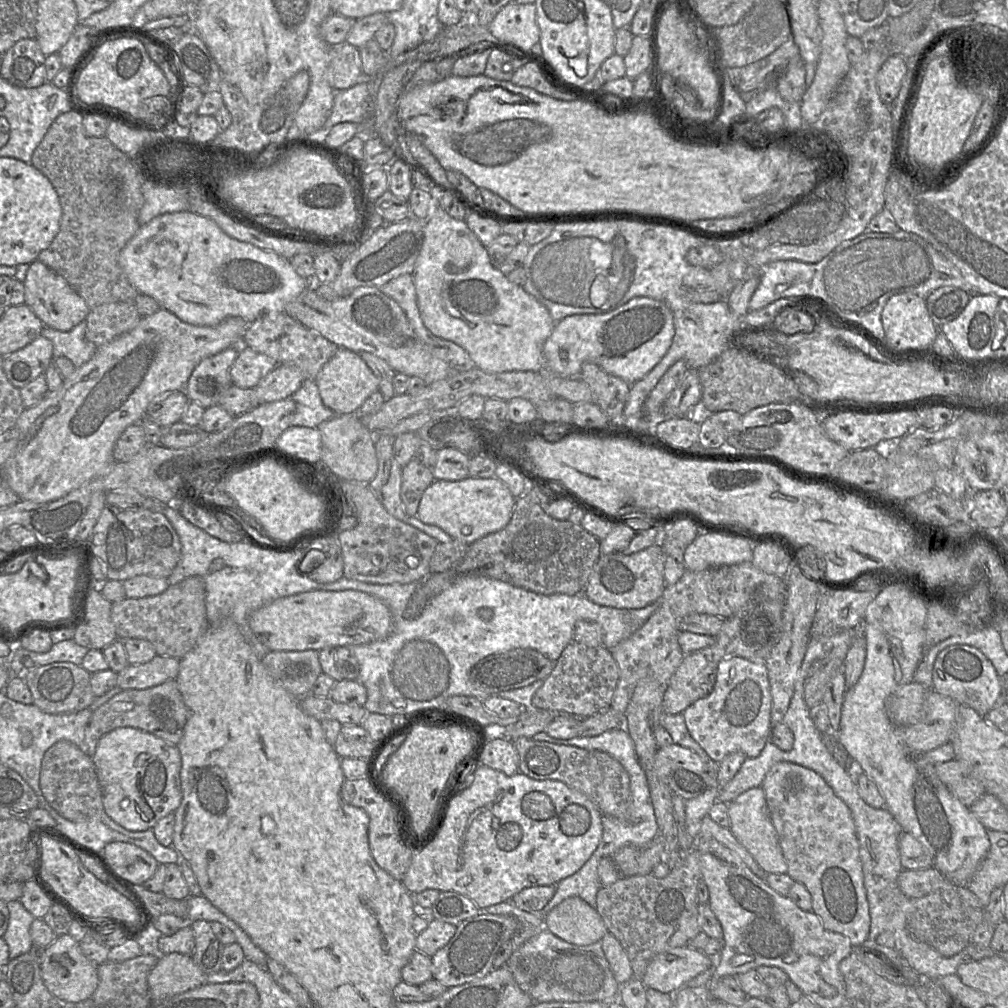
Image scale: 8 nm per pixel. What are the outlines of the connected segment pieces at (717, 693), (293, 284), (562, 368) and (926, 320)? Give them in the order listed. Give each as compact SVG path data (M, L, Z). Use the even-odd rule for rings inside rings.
M733 656L717 666L712 692L691 704L682 715L691 737L719 764L727 755L742 752L747 758L757 757L771 733L772 697L765 664Z
M180 211L165 213L153 218L150 222L141 225L136 234L127 242L119 256L120 266L130 283L139 293L153 297L160 305L182 321L197 326L215 326L229 317L240 317L248 323L252 323L268 312L285 312L286 305L296 300L309 285L309 280L296 273L290 260L285 259L274 252L256 247L250 243L239 241L227 235L214 221L201 216L193 211Z
M634 297L618 309L596 315L571 315L555 323L543 345L545 371L565 378L579 378L585 362L597 364L607 373L632 384L647 375L666 355L675 334L674 317L662 301Z
M899 293L887 301L882 313L881 322L885 332L883 339L899 353L937 353L932 344L939 332L927 309L926 300L912 293Z

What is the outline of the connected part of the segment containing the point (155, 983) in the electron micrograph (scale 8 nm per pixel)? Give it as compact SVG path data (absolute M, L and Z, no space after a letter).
M178 952L159 955L147 979L152 1007L154 1002L161 1002L205 984L206 976L195 964L192 955Z

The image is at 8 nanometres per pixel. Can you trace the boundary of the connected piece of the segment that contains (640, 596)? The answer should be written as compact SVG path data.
M654 544L644 550L633 554L601 554L593 566L583 594L591 601L605 606L619 609L639 609L653 602L659 601L665 590L664 580L665 556L662 547Z

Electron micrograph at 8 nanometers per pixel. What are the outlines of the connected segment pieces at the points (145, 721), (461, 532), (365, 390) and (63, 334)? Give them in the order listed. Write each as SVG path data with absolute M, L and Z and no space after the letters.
M168 680L143 690L124 690L93 712L85 730L87 755L93 757L100 738L119 727L137 728L177 746L183 736L187 718L188 710L176 680Z
M467 477L460 481L434 480L423 492L416 517L425 524L435 525L463 545L503 529L510 522L516 499L507 485L492 478Z
M339 348L336 354L323 365L315 381L323 404L335 415L357 413L364 401L378 391L378 379L360 354L345 348Z
M83 320L69 331L59 331L45 326L41 335L53 343L53 358L64 356L68 358L76 368L88 362L97 346L85 337L86 321Z

